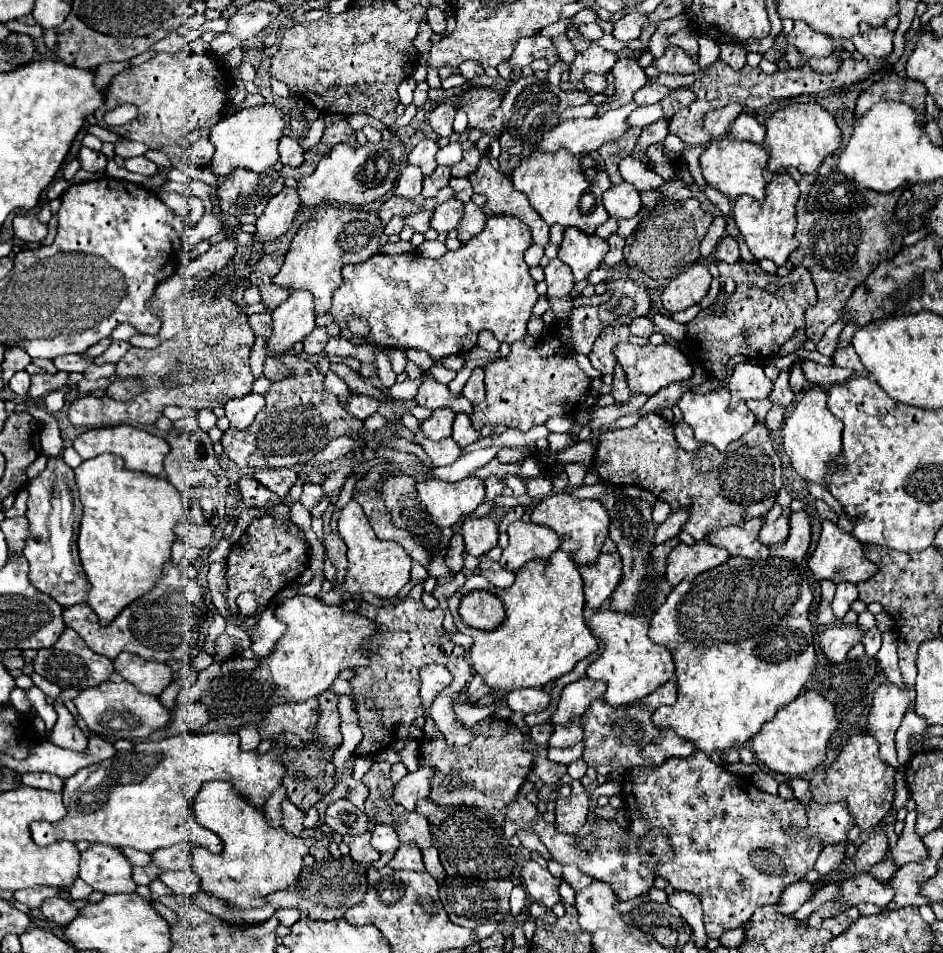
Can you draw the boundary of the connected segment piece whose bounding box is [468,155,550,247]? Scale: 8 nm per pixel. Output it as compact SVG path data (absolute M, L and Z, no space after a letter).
M488 155L482 157L478 169L468 175L474 193L482 193L486 197L486 209L494 215L512 215L518 217L524 225L530 227L532 241L536 245L548 245L548 225L544 219L532 209L530 201L512 187L508 175L496 171L490 165Z

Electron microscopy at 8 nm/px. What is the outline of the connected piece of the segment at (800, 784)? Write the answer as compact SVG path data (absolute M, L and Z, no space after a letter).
M790 779L788 787L794 791L794 797L800 803L808 803L810 801L810 789L808 789L808 781L806 779Z

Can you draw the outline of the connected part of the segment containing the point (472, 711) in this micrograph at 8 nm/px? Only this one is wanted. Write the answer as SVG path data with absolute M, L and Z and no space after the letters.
M459 699L454 700L453 704L457 719L467 727L471 727L487 717L492 717L495 709L503 706L503 703L499 701L490 706L476 707L463 703Z

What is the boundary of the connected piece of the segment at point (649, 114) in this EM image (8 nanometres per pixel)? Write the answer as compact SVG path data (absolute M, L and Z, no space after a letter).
M656 103L656 105L652 105L652 107L638 107L638 109L634 109L634 111L628 115L626 123L628 123L630 127L634 127L634 125L636 125L636 127L646 127L646 125L650 125L650 123L662 119L662 117L664 117L662 107Z

